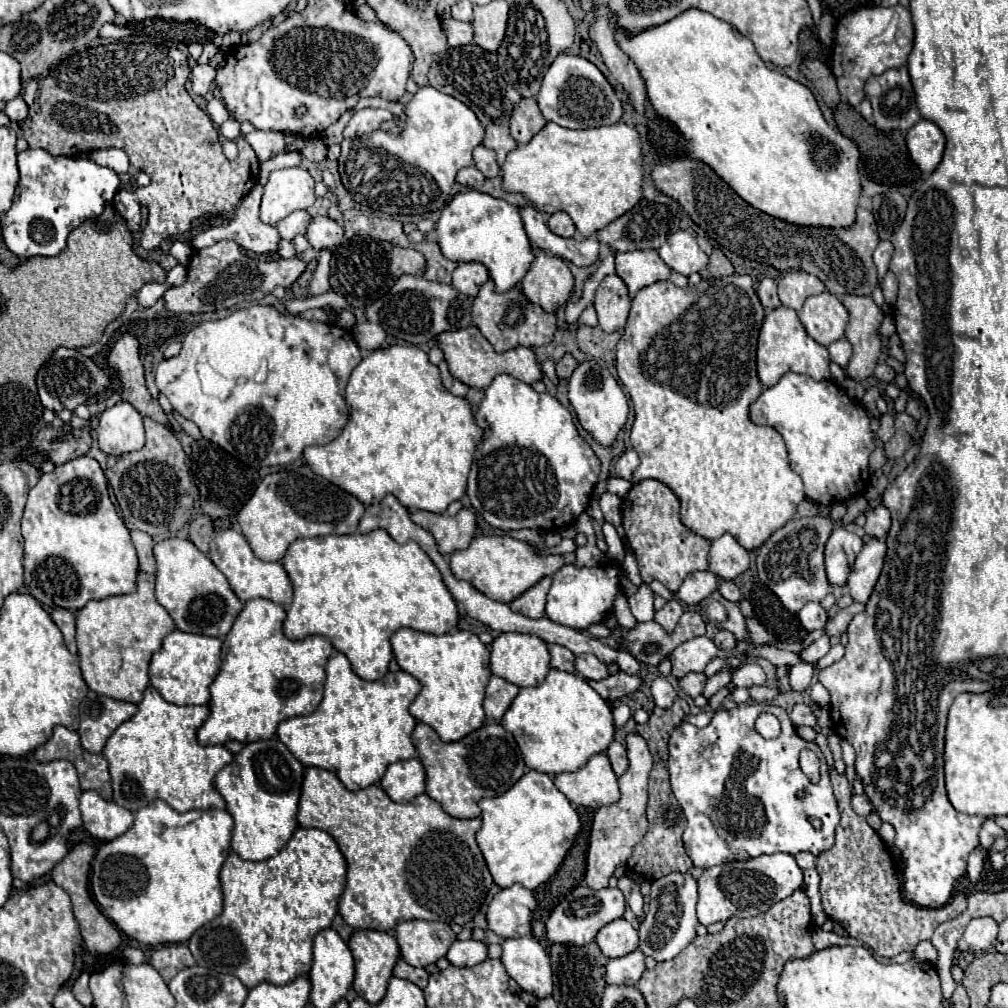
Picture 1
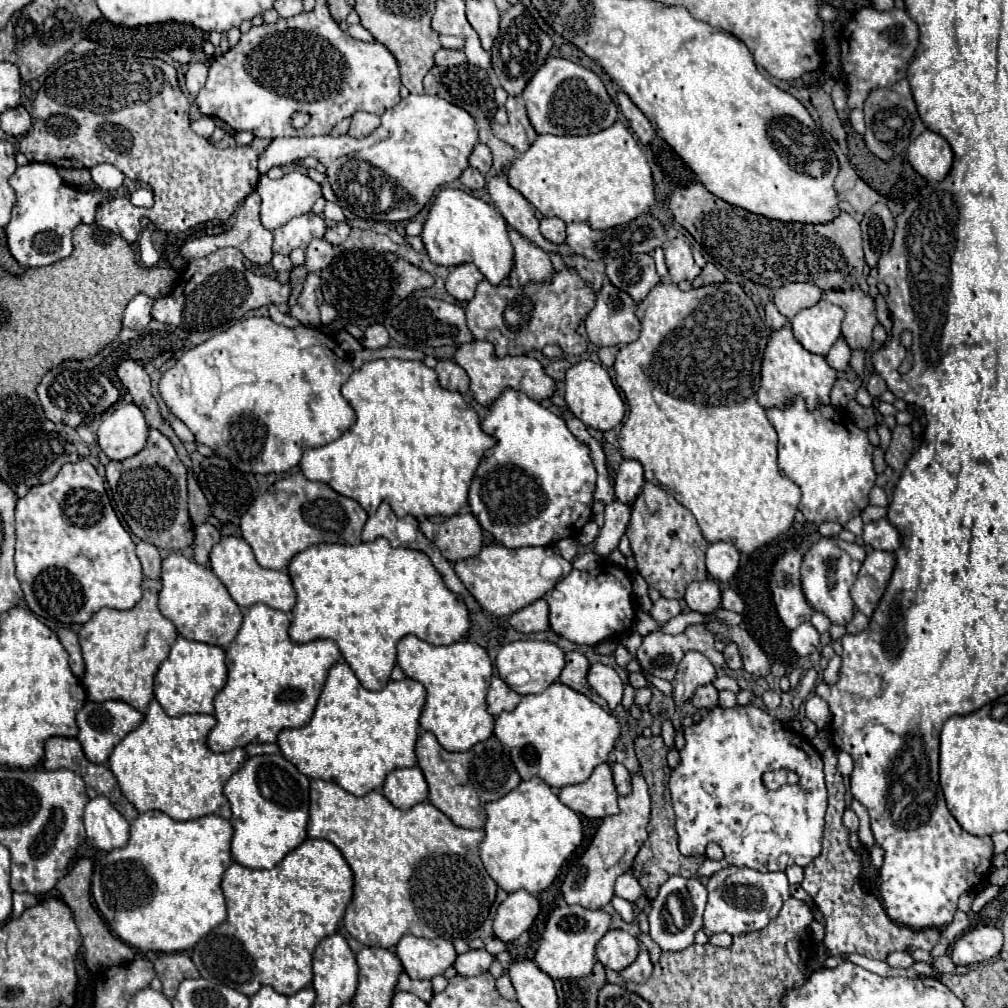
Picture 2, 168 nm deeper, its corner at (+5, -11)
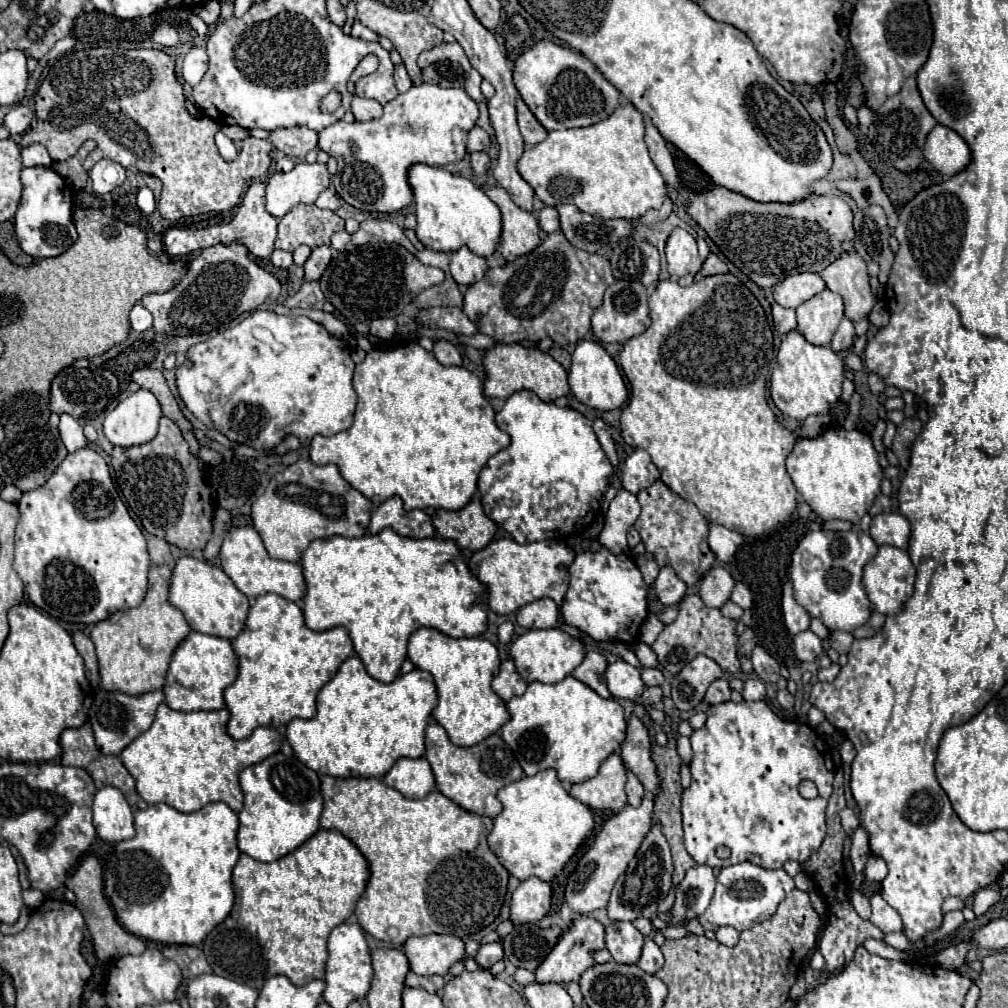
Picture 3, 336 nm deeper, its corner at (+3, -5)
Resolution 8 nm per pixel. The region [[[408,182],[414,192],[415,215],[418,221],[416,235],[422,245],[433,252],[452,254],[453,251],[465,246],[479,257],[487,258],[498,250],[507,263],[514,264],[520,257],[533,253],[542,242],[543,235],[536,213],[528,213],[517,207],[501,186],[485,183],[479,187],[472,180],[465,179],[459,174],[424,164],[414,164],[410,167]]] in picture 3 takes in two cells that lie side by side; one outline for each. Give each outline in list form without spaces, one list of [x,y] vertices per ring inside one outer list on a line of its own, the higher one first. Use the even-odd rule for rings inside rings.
[[[414,164],[410,167],[408,182],[414,192],[415,215],[418,221],[415,232],[425,248],[433,252],[452,254],[453,251],[458,251],[460,247],[465,246],[479,257],[487,258],[494,255],[498,250],[500,235],[502,235],[502,214],[500,208],[489,199],[482,187],[449,170],[424,164]]]
[[[485,183],[482,188],[502,214],[498,251],[505,261],[514,264],[520,257],[533,253],[543,237],[536,213],[528,213],[517,207],[501,186]]]

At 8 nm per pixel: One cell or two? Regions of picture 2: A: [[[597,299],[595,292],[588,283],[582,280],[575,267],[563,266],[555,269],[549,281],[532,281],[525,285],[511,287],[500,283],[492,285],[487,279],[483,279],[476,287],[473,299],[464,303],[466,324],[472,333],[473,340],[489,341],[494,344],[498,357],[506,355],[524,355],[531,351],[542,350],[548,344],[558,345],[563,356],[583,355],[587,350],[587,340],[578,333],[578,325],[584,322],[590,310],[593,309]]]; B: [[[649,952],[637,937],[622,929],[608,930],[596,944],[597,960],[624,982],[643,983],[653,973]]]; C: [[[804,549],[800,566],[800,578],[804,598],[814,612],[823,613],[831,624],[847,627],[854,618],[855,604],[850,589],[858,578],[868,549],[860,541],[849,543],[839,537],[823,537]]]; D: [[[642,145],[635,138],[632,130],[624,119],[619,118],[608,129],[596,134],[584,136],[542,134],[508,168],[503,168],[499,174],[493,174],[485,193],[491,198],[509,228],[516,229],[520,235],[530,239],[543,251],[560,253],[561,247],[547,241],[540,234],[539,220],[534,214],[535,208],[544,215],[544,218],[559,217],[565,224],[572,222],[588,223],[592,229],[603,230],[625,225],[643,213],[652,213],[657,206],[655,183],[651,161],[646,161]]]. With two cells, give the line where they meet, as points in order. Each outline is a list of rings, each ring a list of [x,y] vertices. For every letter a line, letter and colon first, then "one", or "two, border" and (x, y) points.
A: one
B: two, border (642, 947), (637, 953), (636, 958), (617, 974)
C: one
D: two, border (507, 168), (507, 181), (534, 208)

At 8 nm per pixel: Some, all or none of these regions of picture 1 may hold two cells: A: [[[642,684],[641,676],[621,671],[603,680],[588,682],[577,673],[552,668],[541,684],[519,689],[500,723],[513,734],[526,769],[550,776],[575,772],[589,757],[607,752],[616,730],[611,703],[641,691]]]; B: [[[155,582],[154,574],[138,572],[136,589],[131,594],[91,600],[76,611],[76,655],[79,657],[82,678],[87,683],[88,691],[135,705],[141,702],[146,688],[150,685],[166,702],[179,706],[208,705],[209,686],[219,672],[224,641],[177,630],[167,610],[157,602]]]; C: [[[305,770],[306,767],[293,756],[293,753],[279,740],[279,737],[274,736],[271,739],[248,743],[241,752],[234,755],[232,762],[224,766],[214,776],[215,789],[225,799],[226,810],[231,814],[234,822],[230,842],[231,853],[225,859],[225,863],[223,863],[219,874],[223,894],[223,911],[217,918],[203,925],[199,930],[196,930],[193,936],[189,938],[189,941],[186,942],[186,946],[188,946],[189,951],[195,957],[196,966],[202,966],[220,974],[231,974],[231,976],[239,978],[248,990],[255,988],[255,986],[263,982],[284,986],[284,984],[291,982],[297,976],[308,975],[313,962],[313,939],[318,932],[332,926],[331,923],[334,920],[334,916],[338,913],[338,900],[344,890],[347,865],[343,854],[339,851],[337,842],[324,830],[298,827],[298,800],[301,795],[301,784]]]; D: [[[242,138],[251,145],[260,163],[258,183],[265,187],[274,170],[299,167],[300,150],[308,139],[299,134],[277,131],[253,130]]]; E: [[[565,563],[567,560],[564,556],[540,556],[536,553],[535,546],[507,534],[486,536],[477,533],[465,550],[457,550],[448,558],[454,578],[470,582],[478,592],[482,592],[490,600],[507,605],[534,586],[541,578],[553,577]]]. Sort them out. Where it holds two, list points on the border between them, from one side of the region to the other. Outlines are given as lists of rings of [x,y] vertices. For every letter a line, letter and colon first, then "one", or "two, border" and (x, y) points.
A: two, border (589, 682), (599, 694), (610, 703)
B: two, border (176, 629), (173, 629), (162, 638), (160, 648), (149, 660), (147, 675), (150, 684)
C: two, border (297, 826), (290, 838), (271, 857), (262, 860), (248, 860), (231, 852)
D: two, border (299, 151), (282, 151), (260, 163)
E: one

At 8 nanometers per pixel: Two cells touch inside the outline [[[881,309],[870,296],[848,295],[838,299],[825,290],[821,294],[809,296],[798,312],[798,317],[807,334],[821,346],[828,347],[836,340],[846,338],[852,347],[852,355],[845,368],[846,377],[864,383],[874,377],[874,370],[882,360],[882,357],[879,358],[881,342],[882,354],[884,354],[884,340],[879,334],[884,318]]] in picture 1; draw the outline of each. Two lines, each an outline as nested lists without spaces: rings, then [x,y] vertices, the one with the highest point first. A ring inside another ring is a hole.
[[[827,290],[809,296],[798,312],[798,317],[807,334],[826,347],[844,338],[850,320],[840,299]]]
[[[842,296],[840,301],[849,313],[849,322],[845,336],[852,347],[852,355],[845,368],[846,377],[853,379],[855,382],[864,383],[869,378],[874,377],[874,370],[881,362],[881,342],[882,354],[884,354],[884,340],[880,337],[879,330],[884,318],[882,308],[877,306],[870,296]]]

